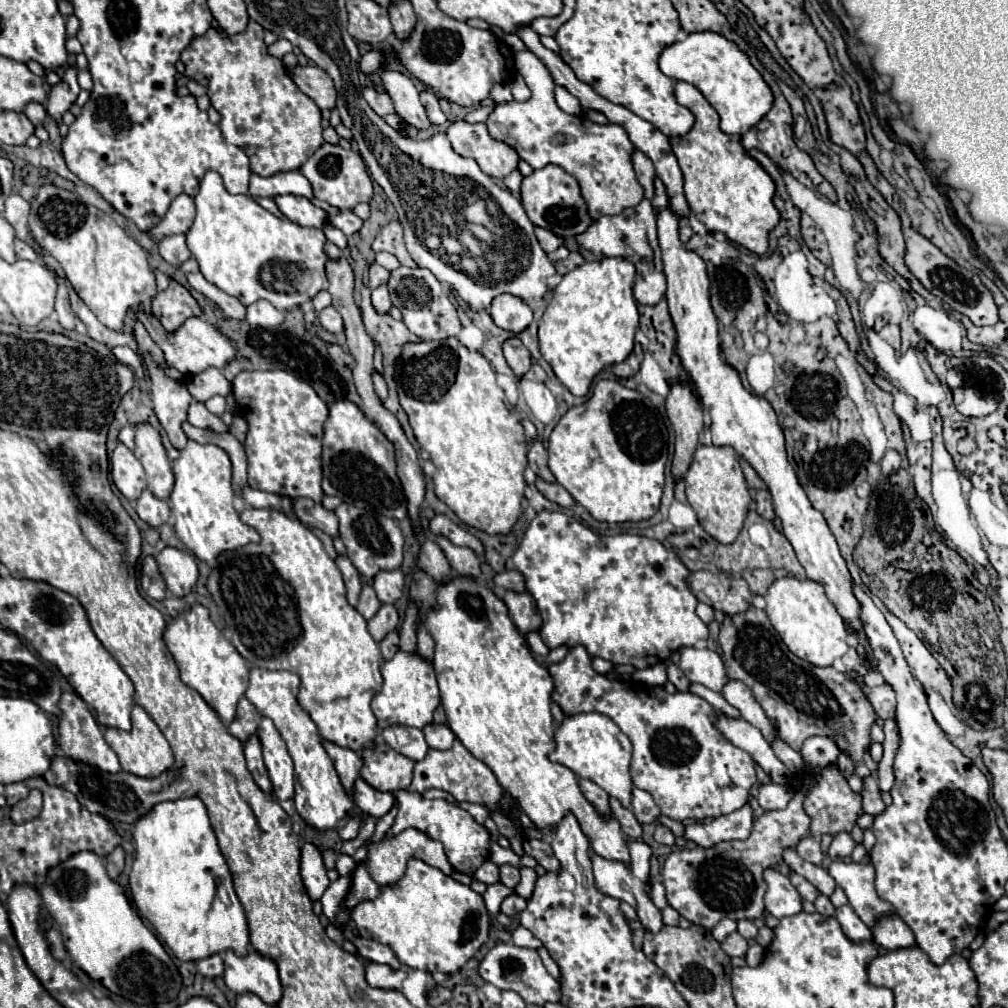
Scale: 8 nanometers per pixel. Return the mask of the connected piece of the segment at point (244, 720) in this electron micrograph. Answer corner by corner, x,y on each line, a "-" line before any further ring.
243,697
237,707
235,721
229,725
229,733
237,737
241,743
245,743
257,731
259,723
261,723
261,715
255,711
255,705

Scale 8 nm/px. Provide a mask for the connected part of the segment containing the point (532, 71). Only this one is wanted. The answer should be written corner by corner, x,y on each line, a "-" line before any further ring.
531,51
515,53
515,65
519,74
527,80
533,95
525,103
511,101
495,107
487,119
491,137
511,143
519,151
519,157
533,169
541,169
551,163
571,173
581,185
581,193
589,205
593,219
599,219
599,215
617,215
627,207
639,205
643,199
643,187
639,187
633,171
631,155
635,147
629,141
627,131
615,123
597,125
587,117
577,117
561,111
553,95
555,81
543,61
537,59

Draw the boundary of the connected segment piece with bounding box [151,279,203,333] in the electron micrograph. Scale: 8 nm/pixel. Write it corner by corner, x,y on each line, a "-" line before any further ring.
169,279
169,287
151,301
151,315
161,321
167,333
177,331
189,317
201,317
201,313
193,295
175,279

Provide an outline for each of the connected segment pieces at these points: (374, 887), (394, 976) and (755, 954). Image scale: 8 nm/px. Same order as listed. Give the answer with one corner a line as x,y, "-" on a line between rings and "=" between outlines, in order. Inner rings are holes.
365,863
357,865
355,873
351,875
351,891
349,891
345,905
351,909
351,907
355,907
355,903
359,903
363,899
373,899
375,895
379,895
379,885
369,877
=
377,963
367,965
367,983
371,987
401,991
401,983
405,981
405,977
407,977
405,969
391,969
387,965
377,965
=
758,943
750,945
745,960
747,961
748,966
755,967
761,963
765,955
765,949

